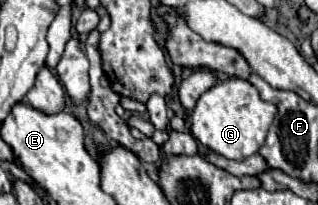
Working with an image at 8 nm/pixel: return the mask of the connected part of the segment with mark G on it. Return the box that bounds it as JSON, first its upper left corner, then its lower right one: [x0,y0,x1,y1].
[191,77,277,161]

